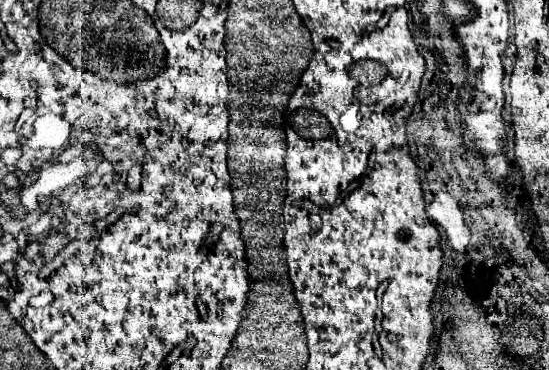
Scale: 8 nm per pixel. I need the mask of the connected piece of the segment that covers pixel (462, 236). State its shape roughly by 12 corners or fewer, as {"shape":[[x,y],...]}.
{"shape":[[436,193],[428,215],[456,251],[468,253],[470,229],[458,201]]}

